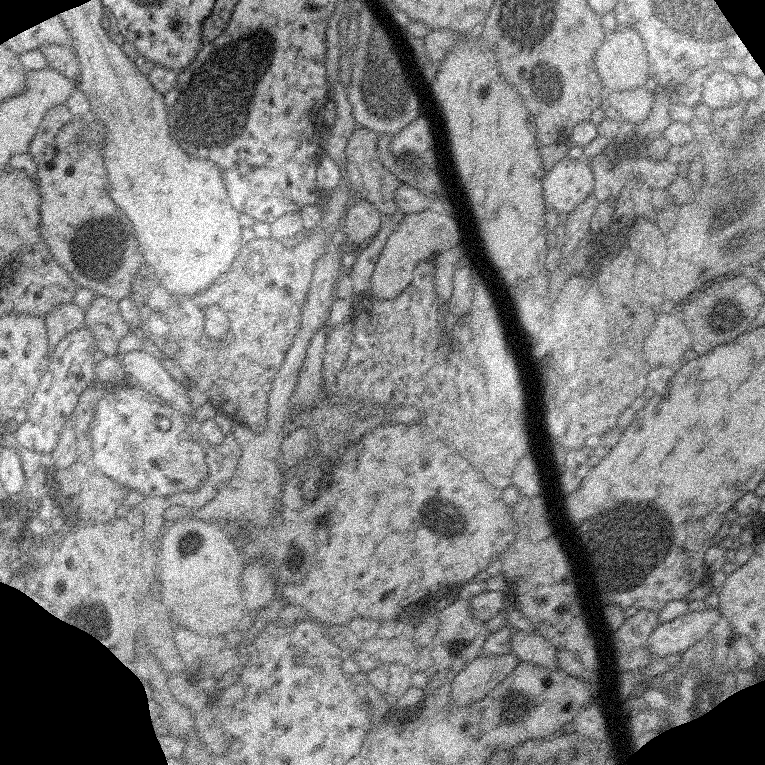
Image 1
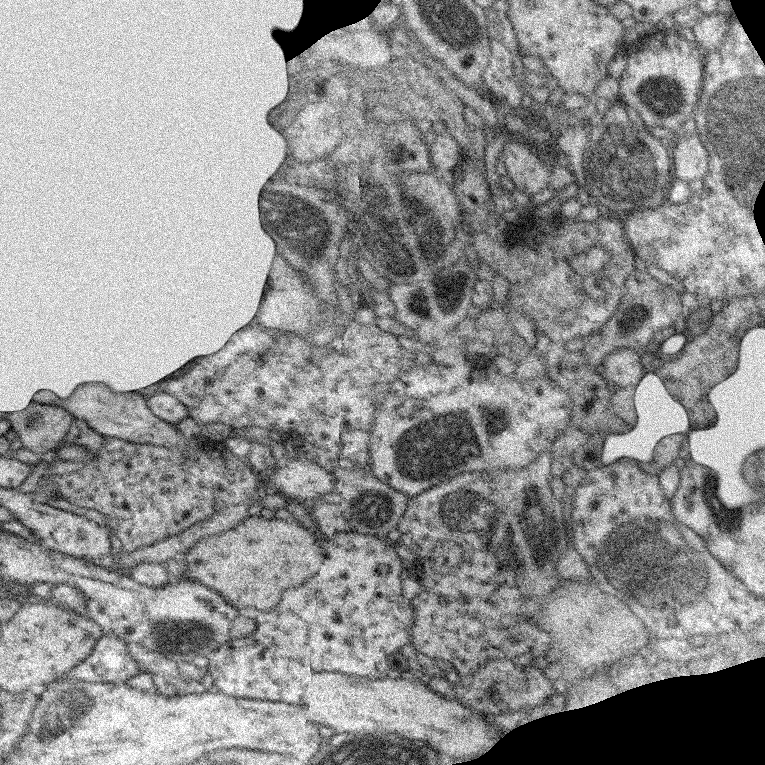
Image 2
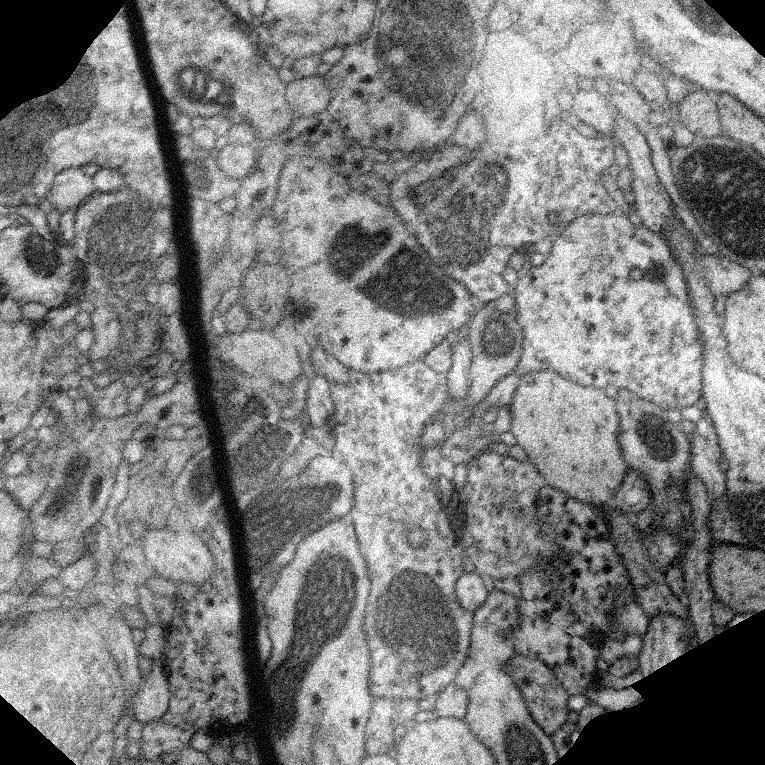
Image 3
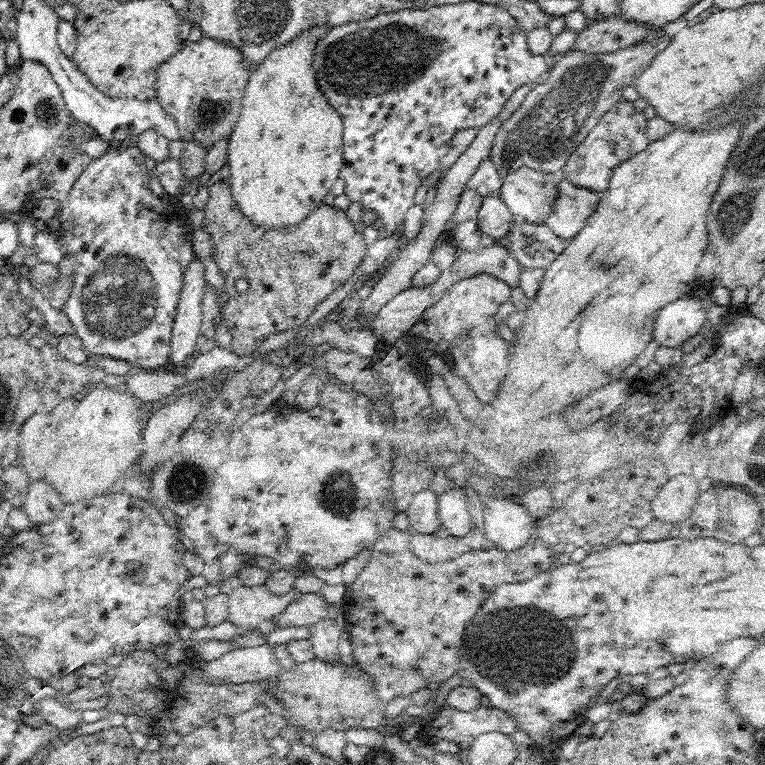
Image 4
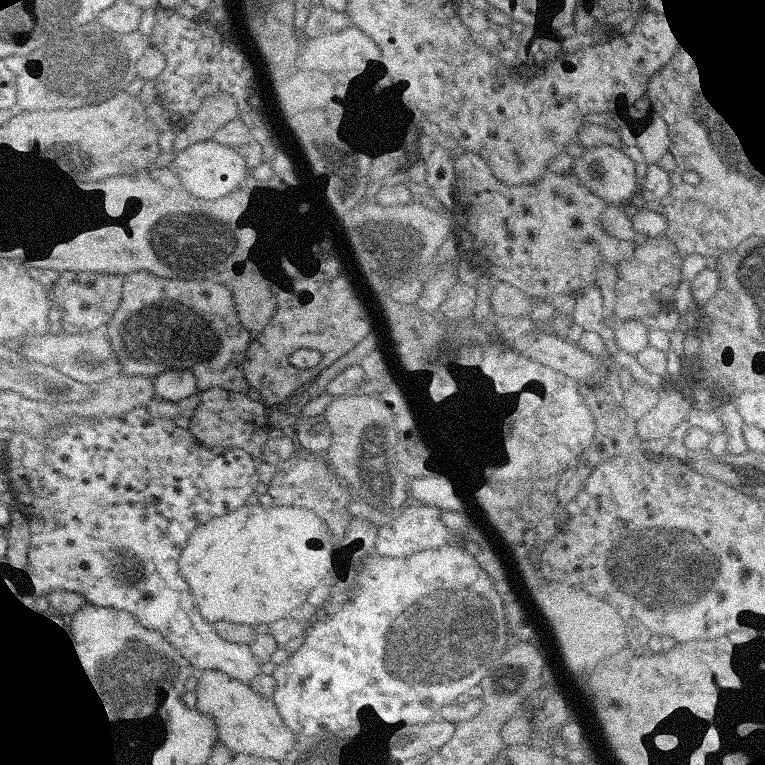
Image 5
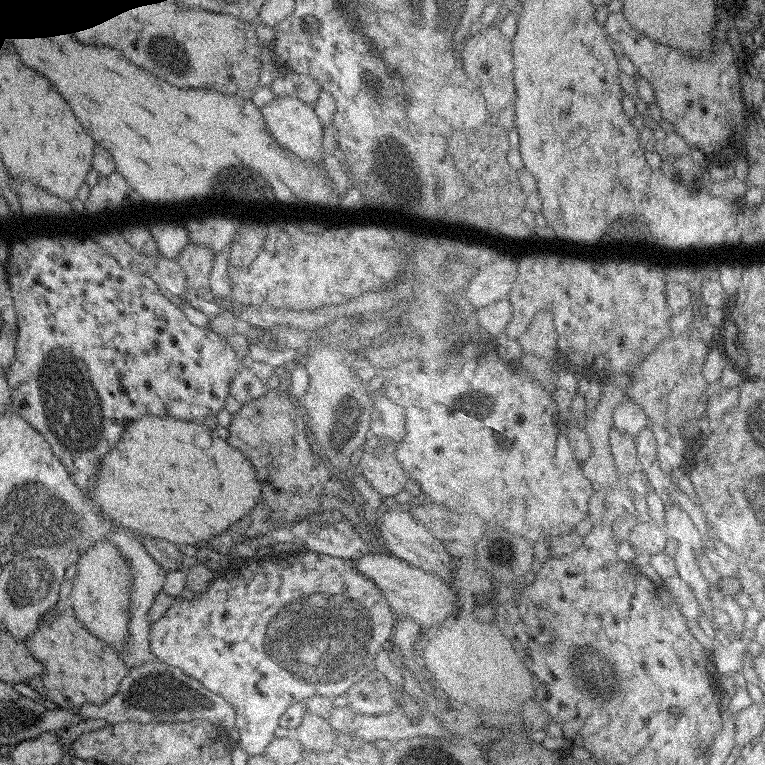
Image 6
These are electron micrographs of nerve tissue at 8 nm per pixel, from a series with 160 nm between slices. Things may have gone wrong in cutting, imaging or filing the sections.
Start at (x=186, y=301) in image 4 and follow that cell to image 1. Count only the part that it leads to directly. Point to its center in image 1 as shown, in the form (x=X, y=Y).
(x=141, y=367)

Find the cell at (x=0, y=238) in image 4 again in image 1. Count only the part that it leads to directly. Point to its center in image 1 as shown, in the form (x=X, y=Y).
(x=9, y=469)

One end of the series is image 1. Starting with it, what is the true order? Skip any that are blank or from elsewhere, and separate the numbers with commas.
1, 4, 6, 5, 3, 2

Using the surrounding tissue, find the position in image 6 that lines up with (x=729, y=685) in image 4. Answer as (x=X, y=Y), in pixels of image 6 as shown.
(x=657, y=30)

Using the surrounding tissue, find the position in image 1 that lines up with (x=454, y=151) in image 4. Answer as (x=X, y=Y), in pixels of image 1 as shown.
(x=323, y=131)

